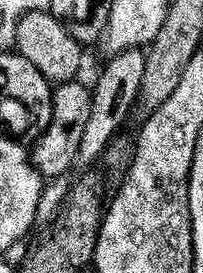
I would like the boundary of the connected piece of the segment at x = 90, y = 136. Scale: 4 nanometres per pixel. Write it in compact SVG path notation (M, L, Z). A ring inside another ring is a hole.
M142 50L126 51L123 55L108 58L107 68L99 75L99 80L93 83L91 96L91 112L89 125L85 125L85 137L81 137L81 149L78 162L95 163L104 158L108 147L115 142L119 131L131 115L131 106L134 108L139 101L141 81L145 78L146 54Z

